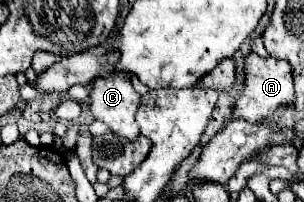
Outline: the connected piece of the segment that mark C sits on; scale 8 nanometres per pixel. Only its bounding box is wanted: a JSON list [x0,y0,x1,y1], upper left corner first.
[89,72,141,140]

